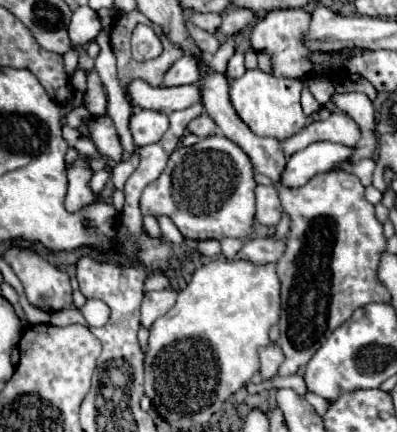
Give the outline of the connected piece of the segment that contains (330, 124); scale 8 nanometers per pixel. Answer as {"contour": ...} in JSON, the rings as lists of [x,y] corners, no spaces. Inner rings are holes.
{"contour":[[[332,113],[330,119],[314,121],[314,123],[306,125],[302,131],[298,131],[296,135],[280,141],[280,147],[282,147],[284,155],[290,157],[296,151],[300,151],[316,141],[332,141],[332,143],[340,143],[346,147],[354,147],[358,143],[358,139],[360,139],[360,129],[358,129],[356,121],[350,119],[348,115]]]}

